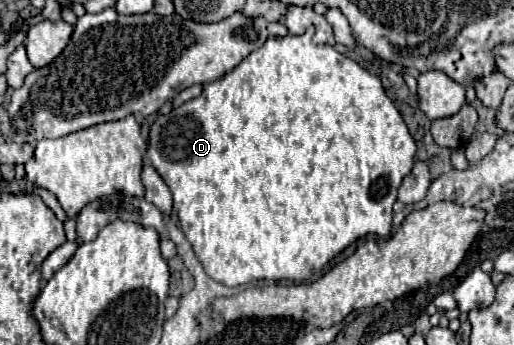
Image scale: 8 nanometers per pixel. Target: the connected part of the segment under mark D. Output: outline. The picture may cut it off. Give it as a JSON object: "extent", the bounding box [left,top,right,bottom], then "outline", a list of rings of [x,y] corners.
{"extent":[147,27,415,285],"outline":[[[309,27],[303,35],[269,37],[265,45],[251,55],[247,55],[233,71],[221,79],[203,87],[203,93],[181,107],[173,109],[169,115],[159,115],[149,131],[147,157],[149,163],[163,177],[173,193],[173,209],[177,213],[181,231],[191,243],[195,255],[203,263],[209,277],[223,285],[243,285],[251,281],[307,281],[313,273],[319,273],[333,257],[365,235],[385,237],[391,233],[393,203],[397,199],[397,189],[405,175],[409,175],[415,157],[415,141],[403,123],[401,113],[393,101],[385,95],[379,77],[371,75],[359,67],[353,59],[341,55],[331,45],[319,45],[313,41],[315,29]]]}

